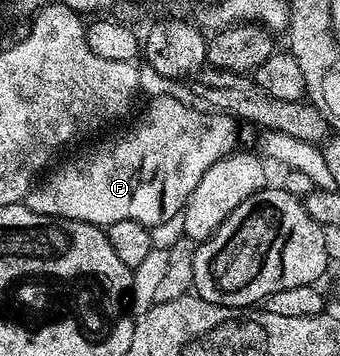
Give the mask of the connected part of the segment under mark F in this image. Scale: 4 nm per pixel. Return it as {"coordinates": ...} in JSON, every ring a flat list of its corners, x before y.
{"coordinates":[[158,96,142,112,142,117,127,132,95,146,91,152,62,164,46,181,35,183,26,195,25,205,36,214,59,220,83,220,85,224,108,226,112,222,140,222,152,229,171,218,186,205,188,194,196,190,196,182,204,178,204,170,235,151,238,128,233,116,217,110,197,112,181,104,174,96]]}

